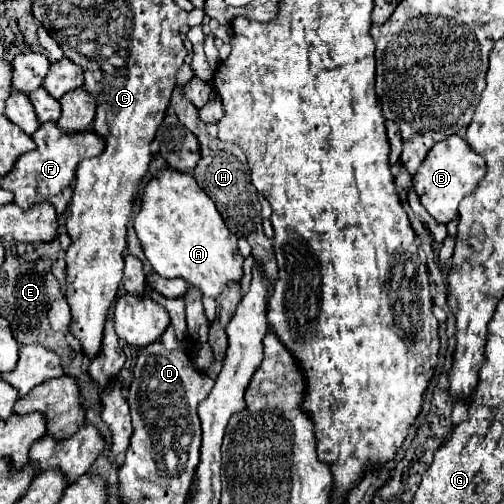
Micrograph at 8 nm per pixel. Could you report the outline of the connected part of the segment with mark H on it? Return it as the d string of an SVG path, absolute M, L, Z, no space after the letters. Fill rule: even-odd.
M184 64L178 74L176 74L176 88L172 92L172 100L170 106L174 108L178 120L192 130L192 134L196 134L196 138L200 140L200 152L202 158L196 166L194 178L198 182L198 186L212 198L212 202L216 204L218 212L222 214L226 226L236 234L236 236L244 236L248 240L248 244L252 246L252 256L256 258L256 262L264 268L264 274L270 278L270 282L278 276L278 268L276 268L276 258L272 252L272 238L268 238L262 230L262 214L260 214L260 202L258 202L258 192L252 186L250 178L248 178L248 164L246 164L246 156L244 152L228 142L222 142L218 138L212 138L206 132L206 124L200 122L198 118L198 110L196 106L182 94L184 86L194 78L192 74L192 66Z

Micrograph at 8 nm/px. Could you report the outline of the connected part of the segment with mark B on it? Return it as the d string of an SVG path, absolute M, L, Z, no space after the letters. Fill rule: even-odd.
M450 136L432 146L426 160L412 176L412 184L420 196L420 202L426 208L426 212L438 224L448 224L458 216L460 200L466 198L468 194L472 194L472 190L476 190L476 186L480 184L484 174L486 174L484 158L476 156L470 150L470 146L466 144L466 140L462 140L460 136Z

